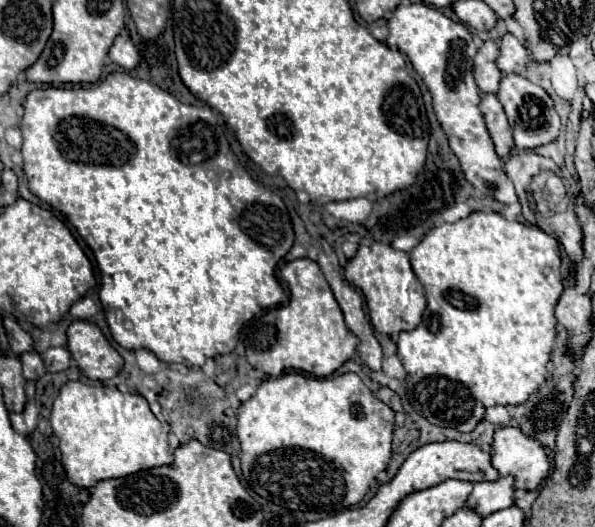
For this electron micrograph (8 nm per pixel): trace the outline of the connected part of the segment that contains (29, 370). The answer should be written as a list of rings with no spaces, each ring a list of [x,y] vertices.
[[[36,350],[22,354],[20,360],[22,360],[22,366],[24,366],[24,378],[26,380],[38,380],[46,372],[42,356]]]

